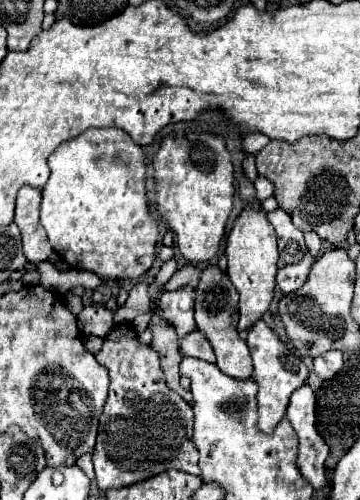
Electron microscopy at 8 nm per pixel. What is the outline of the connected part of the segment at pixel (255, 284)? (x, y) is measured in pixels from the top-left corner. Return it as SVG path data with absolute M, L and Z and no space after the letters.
M244 207L240 217L234 223L234 229L228 235L226 251L228 259L228 275L234 283L238 295L240 295L240 321L238 321L238 333L244 335L256 321L262 319L262 315L268 311L270 301L274 297L276 289L276 263L278 263L278 249L274 239L274 229L270 227L266 213L262 209Z

